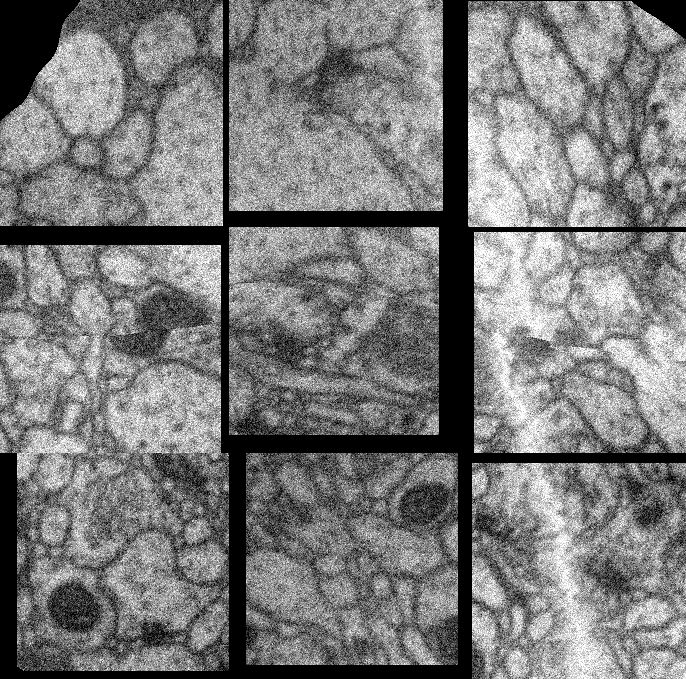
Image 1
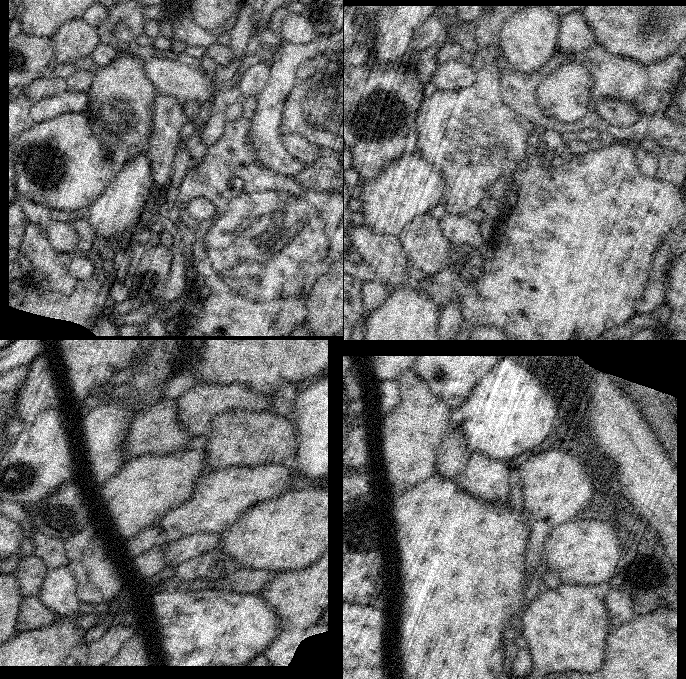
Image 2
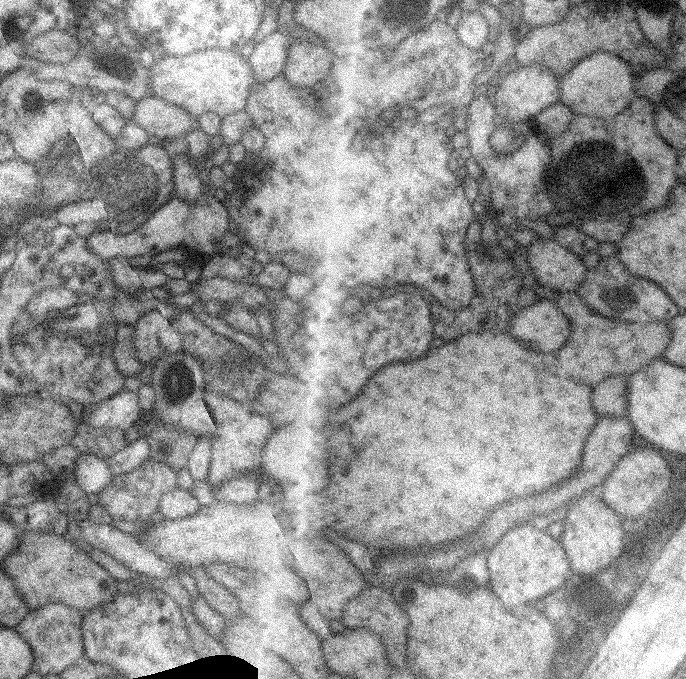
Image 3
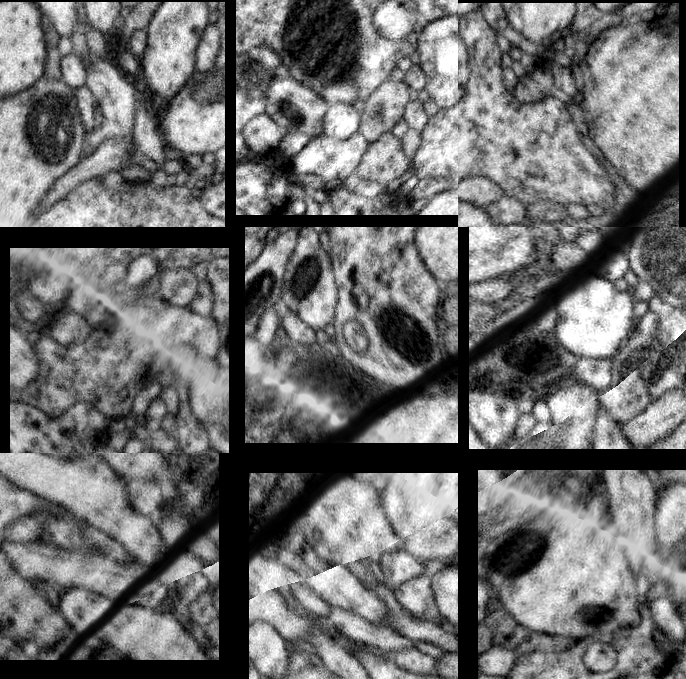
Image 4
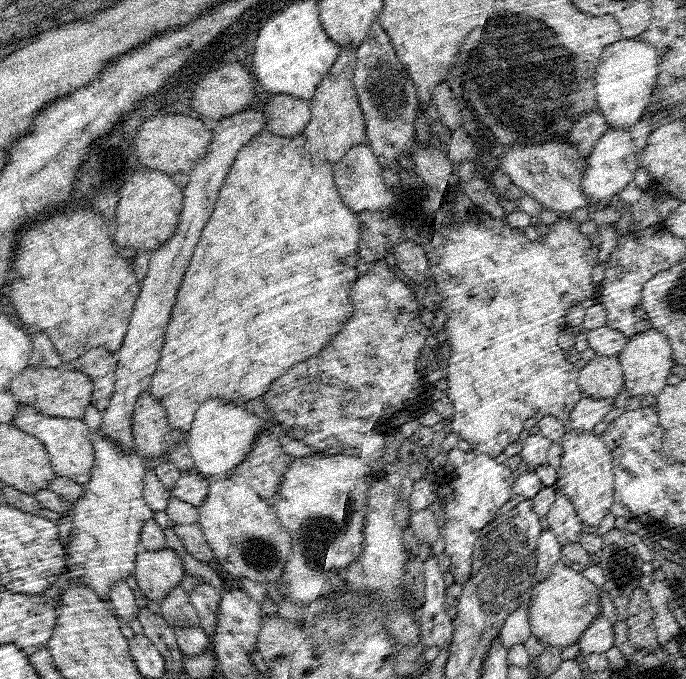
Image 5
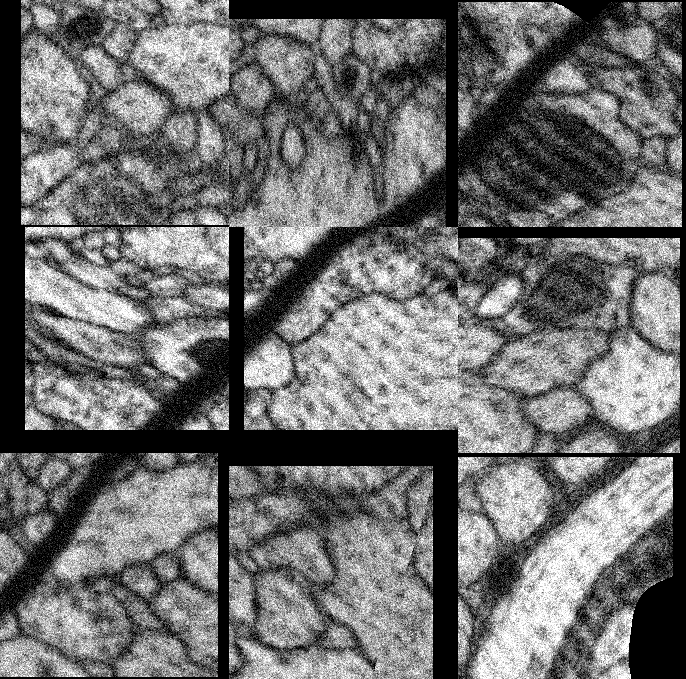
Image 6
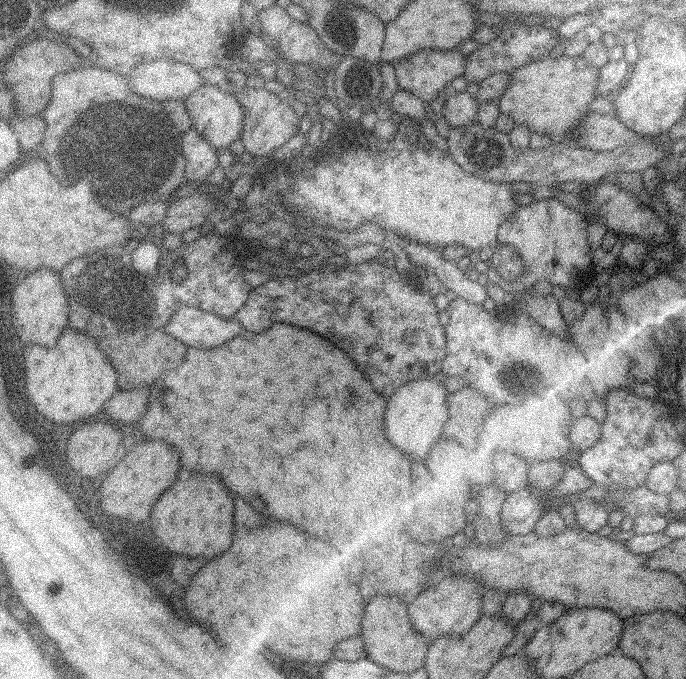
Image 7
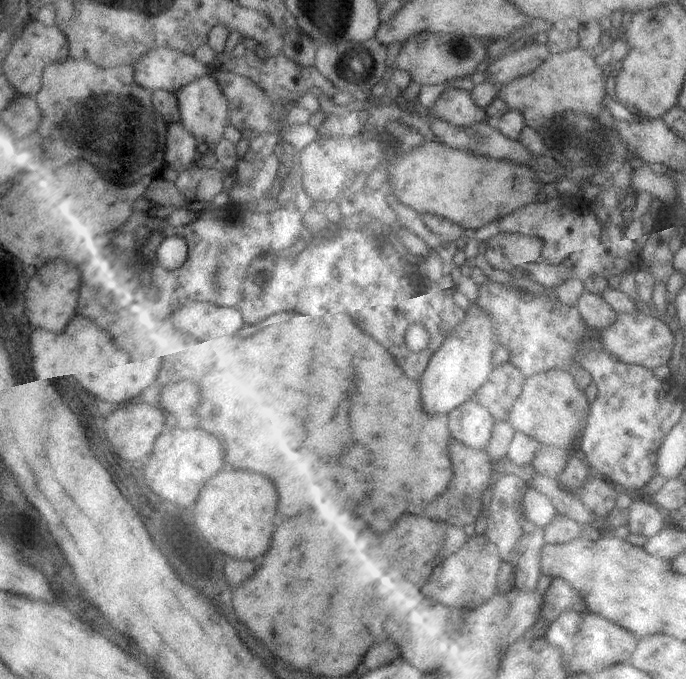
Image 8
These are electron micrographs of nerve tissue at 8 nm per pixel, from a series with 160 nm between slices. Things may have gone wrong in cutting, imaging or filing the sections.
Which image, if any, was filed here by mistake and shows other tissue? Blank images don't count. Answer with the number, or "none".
4

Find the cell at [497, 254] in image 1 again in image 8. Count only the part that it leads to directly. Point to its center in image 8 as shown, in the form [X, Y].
[454, 374]

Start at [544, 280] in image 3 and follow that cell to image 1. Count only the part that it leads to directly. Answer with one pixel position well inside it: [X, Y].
[92, 308]

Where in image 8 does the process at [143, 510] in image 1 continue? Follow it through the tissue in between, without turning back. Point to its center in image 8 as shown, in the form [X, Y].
[274, 6]

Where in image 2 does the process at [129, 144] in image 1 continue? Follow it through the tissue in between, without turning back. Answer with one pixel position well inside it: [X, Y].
[492, 481]

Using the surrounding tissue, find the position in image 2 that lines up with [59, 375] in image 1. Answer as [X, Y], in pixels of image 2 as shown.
[658, 91]

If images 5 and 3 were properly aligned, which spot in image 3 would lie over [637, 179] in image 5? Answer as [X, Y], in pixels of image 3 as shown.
[501, 78]

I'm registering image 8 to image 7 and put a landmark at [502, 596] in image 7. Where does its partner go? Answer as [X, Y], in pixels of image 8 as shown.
[509, 583]

